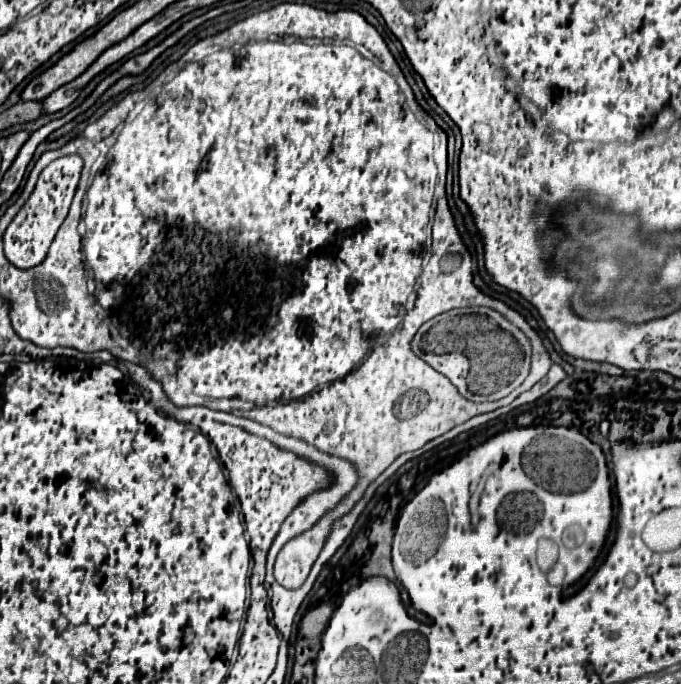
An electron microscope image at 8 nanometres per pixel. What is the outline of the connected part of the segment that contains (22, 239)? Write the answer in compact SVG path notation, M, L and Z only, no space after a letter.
M78 154L60 156L42 170L30 198L26 200L26 204L20 208L20 212L14 216L14 220L8 224L4 232L4 254L14 266L32 268L44 260L48 246L52 244L60 224L68 214L70 202L74 198L80 180L80 172L82 172L82 158Z

